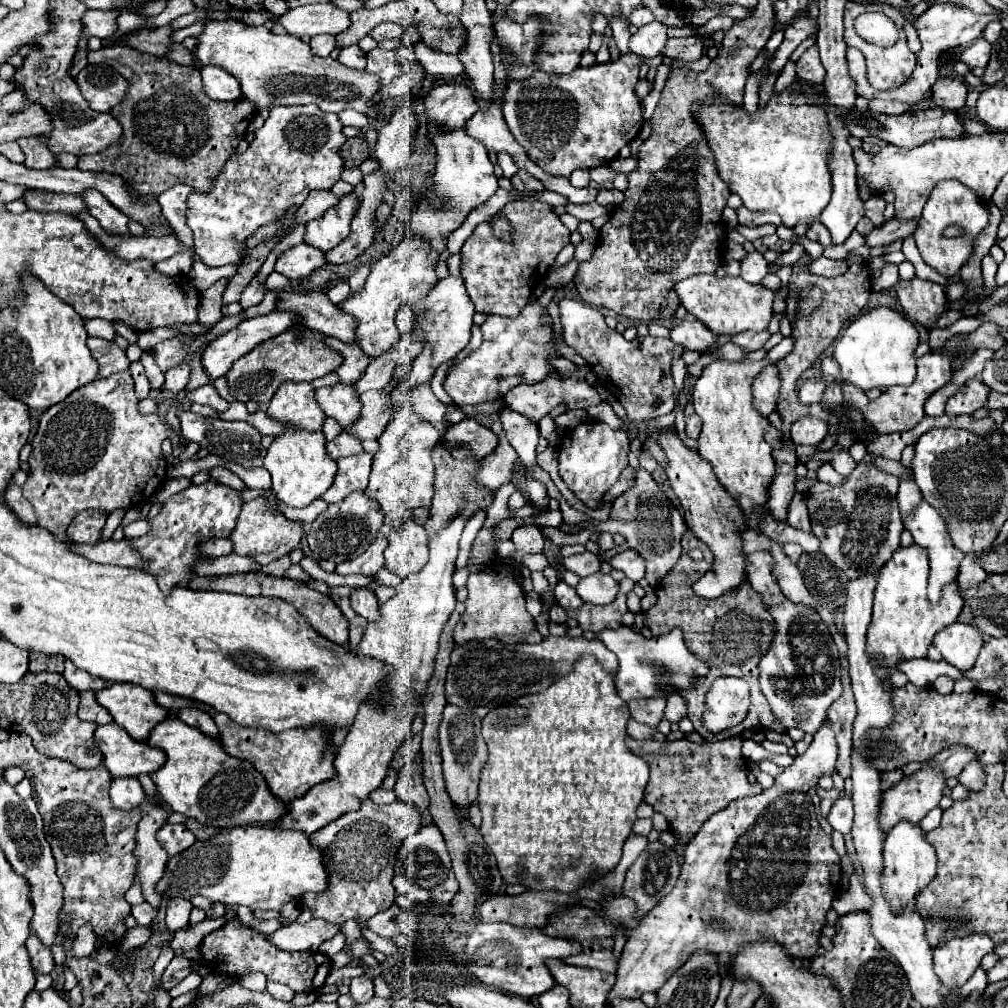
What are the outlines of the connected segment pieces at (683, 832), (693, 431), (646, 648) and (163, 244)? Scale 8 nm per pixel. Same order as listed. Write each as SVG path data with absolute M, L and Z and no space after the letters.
M740 737L706 743L694 743L683 738L668 743L664 744L664 750L651 750L653 744L641 744L639 740L627 738L629 750L643 756L651 768L651 778L645 788L645 802L667 816L669 828L683 842L689 842L703 822L715 812L725 810L729 802L755 796L763 790L759 784L751 784L747 780L749 766L741 756Z
M691 414L687 418L687 436L689 438L699 438L699 432L701 432L701 418L697 414Z
M621 626L617 630L601 630L595 634L595 638L601 640L619 658L615 688L625 702L633 698L667 698L669 694L675 694L679 690L689 690L695 680L709 674L709 664L687 648L683 630L679 628L663 636L643 638L631 626Z
M83 212L77 216L85 228L91 232L91 236L99 238L99 242L103 242L103 248L107 248L107 252L123 258L123 260L137 260L137 258L145 258L151 262L159 262L159 260L167 260L175 254L181 252L189 252L187 246L183 246L181 242L177 242L175 236L111 236L107 234L99 222L89 214Z

